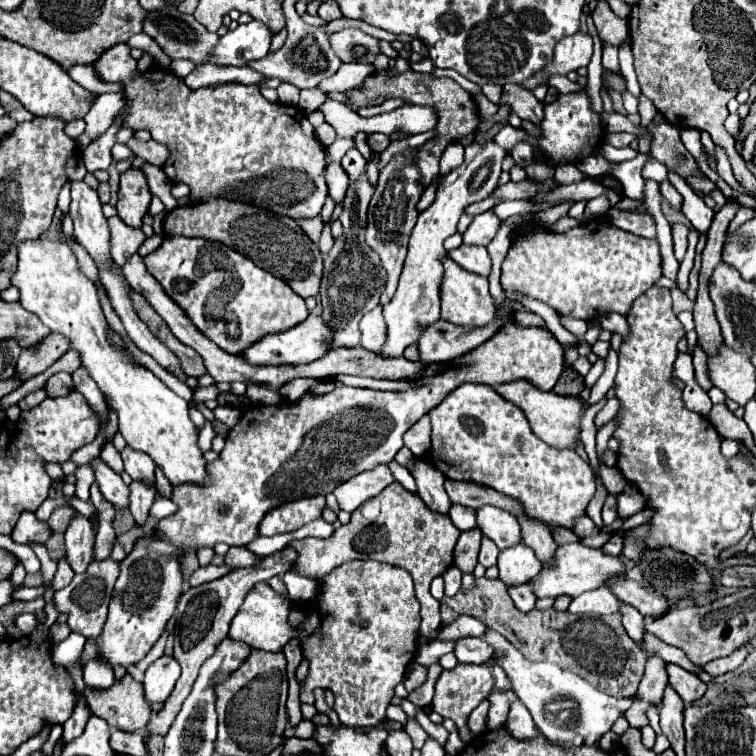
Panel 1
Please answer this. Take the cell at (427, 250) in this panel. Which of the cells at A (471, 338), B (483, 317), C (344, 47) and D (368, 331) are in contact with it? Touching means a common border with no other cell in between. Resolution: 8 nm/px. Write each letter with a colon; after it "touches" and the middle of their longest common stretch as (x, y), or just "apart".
A: touches (425, 327)
B: touches (440, 284)
C: apart
D: touches (385, 329)

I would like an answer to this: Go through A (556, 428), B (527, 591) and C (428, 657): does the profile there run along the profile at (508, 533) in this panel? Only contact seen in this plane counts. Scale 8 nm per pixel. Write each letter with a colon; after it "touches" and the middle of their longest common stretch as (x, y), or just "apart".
A: apart
B: apart
C: apart

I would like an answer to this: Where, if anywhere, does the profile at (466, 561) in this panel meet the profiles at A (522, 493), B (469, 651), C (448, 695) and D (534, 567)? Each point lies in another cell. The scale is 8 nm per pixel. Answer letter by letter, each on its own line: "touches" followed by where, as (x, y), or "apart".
A: apart
B: apart
C: apart
D: apart

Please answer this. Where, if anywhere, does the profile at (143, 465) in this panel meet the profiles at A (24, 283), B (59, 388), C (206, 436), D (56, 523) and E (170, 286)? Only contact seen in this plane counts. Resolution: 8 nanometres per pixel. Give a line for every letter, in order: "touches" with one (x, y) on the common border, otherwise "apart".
A: touches (144, 453)
B: apart
C: apart
D: apart
E: apart

